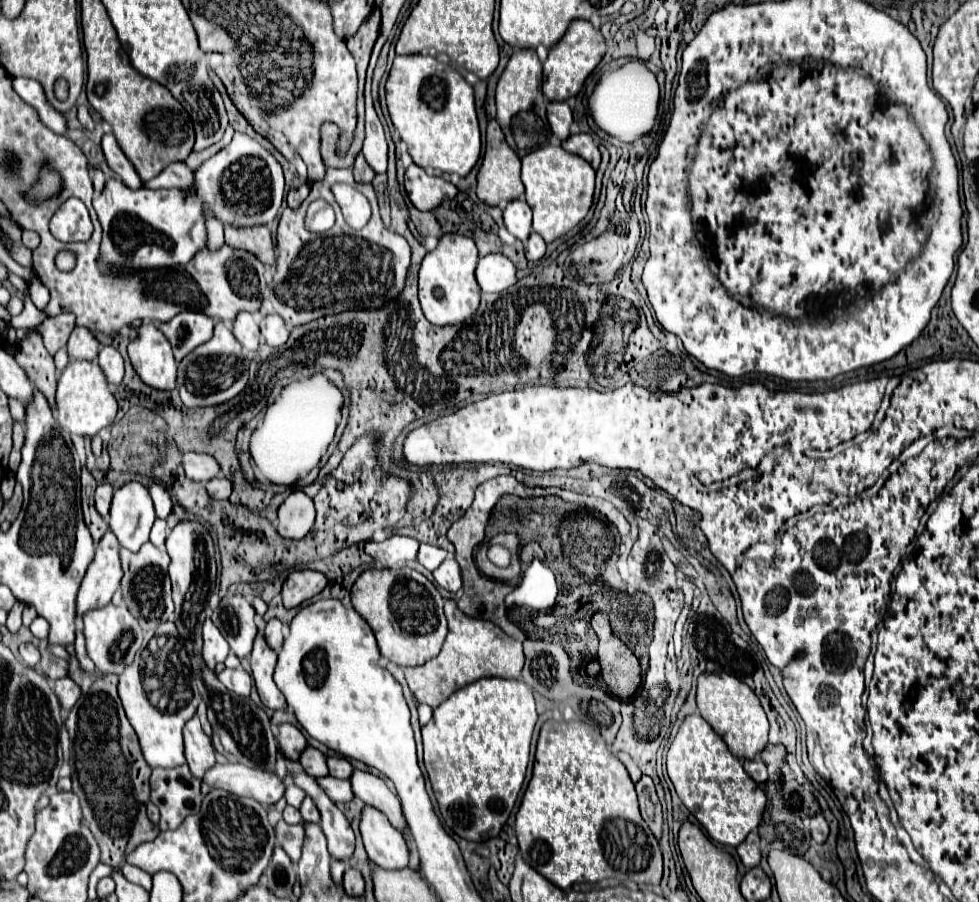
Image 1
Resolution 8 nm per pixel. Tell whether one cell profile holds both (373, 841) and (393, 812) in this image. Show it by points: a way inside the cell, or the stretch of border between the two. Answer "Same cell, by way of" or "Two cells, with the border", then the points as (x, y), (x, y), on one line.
Two cells, with the border (365, 806), (370, 806), (374, 809), (379, 809), (388, 818), (388, 821), (390, 821), (390, 823), (404, 836), (405, 844), (407, 845), (410, 859)

